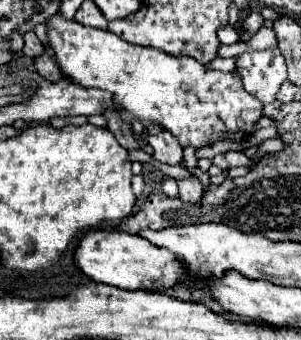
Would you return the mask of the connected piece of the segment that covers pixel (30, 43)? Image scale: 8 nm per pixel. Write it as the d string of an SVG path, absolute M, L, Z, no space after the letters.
M34 31L24 35L24 55L30 59L36 59L38 55L44 53L44 45L40 43L40 39L34 35Z

